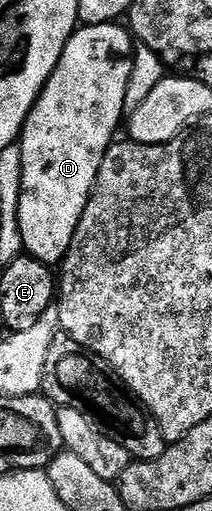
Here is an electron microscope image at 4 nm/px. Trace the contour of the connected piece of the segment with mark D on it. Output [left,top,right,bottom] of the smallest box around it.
[17,21,136,264]

